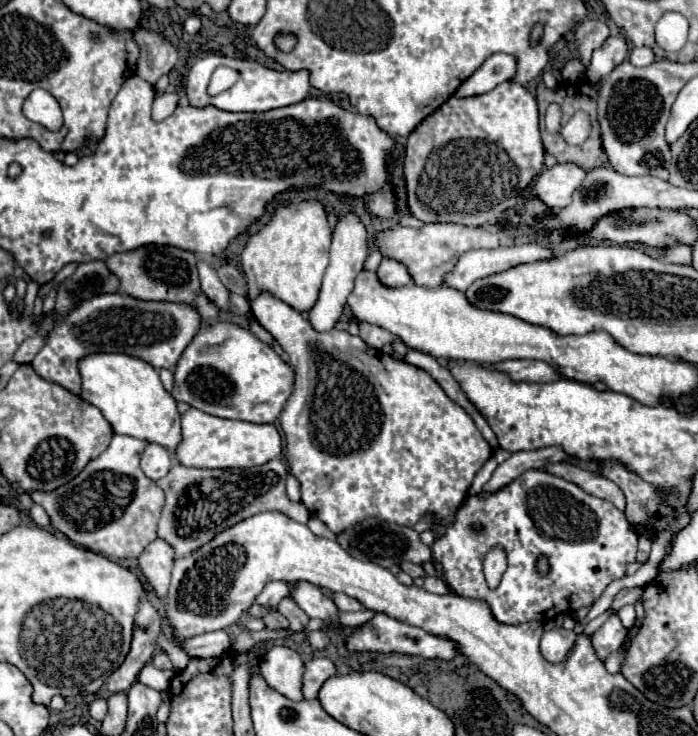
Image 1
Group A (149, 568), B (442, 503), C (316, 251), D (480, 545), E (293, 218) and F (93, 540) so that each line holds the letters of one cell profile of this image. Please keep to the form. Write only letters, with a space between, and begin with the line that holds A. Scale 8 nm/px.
A
B
C E
D
F

